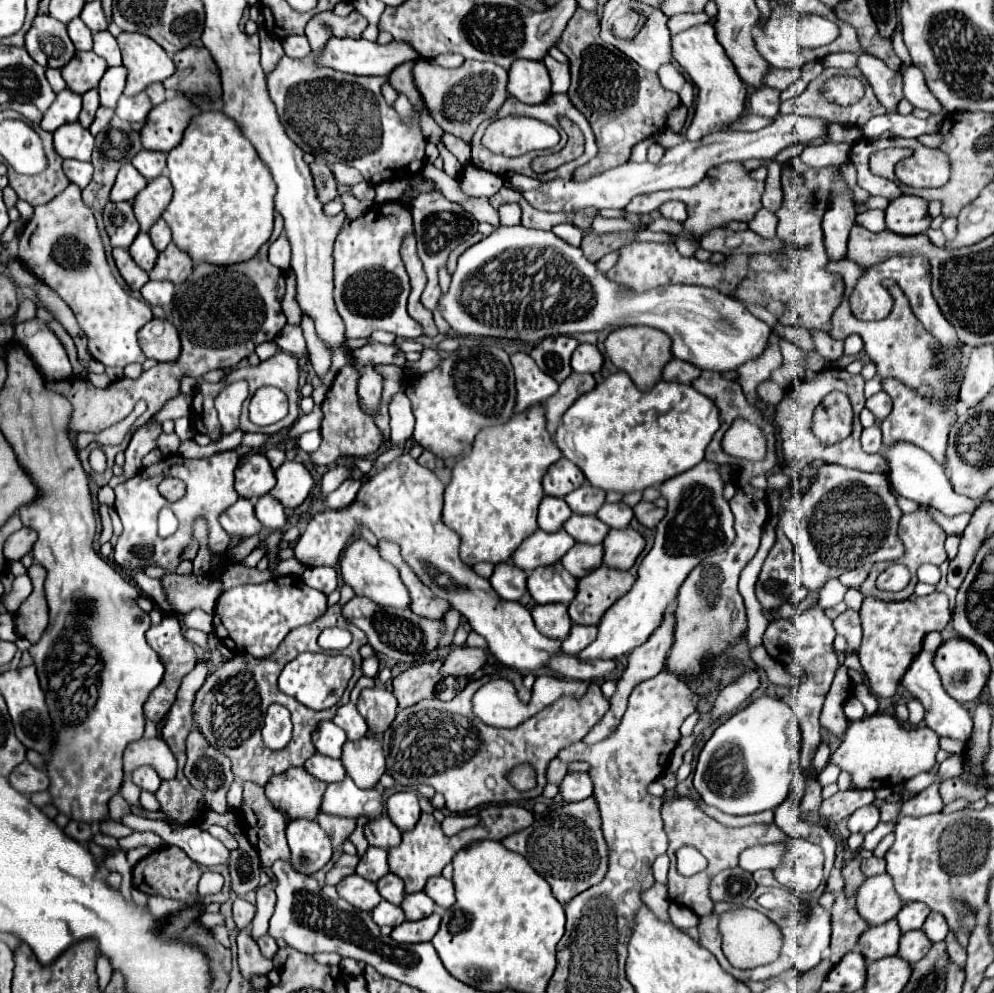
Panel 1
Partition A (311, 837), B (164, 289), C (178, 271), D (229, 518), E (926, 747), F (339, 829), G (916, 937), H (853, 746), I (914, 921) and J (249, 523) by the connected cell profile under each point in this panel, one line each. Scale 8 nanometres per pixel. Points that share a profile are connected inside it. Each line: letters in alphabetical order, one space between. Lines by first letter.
A
B
C
D J
E H
F
G
I

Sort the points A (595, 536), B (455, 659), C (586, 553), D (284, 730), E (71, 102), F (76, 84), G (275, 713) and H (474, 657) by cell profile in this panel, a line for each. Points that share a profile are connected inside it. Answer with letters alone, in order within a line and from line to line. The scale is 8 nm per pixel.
A
B H
C
D G
E
F

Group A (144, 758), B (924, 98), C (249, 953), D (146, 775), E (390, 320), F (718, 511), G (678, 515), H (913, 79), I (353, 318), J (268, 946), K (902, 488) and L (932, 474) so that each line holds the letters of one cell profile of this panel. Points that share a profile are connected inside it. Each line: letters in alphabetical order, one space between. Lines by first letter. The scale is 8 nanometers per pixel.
A
B H
C
D
E I
F G
J
K L

